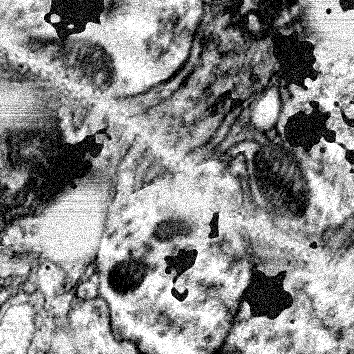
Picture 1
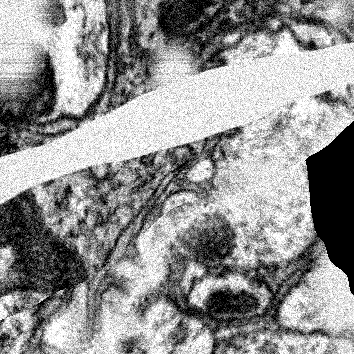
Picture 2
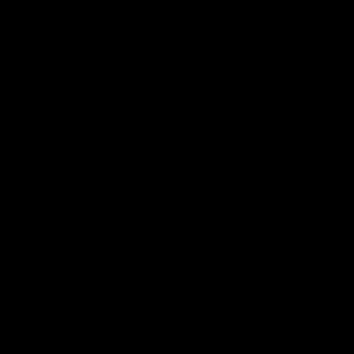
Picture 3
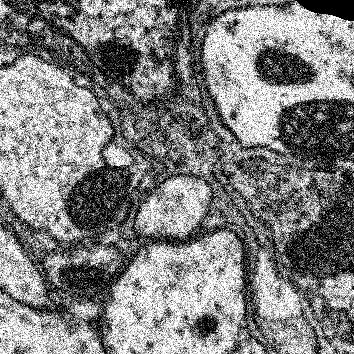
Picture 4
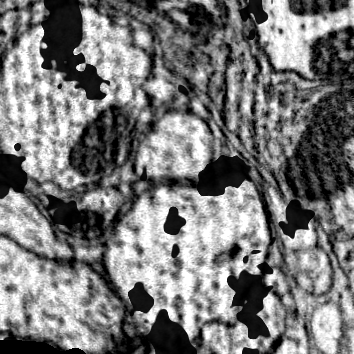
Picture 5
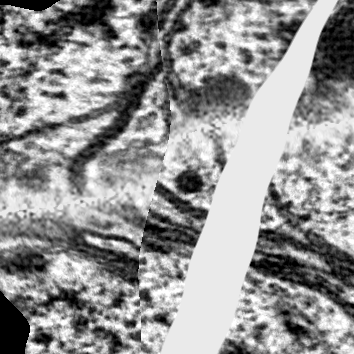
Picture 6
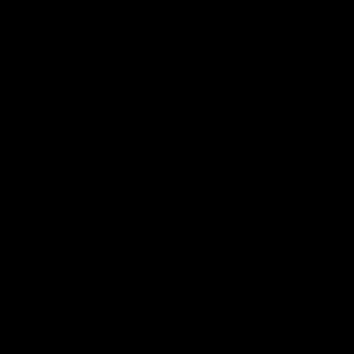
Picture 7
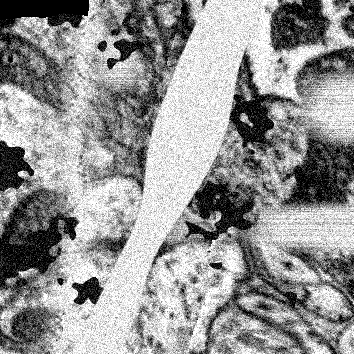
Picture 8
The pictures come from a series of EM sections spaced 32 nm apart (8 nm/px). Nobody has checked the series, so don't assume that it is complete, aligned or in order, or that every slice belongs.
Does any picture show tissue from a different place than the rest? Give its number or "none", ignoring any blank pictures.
6

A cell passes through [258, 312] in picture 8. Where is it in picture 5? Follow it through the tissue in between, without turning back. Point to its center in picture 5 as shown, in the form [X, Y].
[273, 279]

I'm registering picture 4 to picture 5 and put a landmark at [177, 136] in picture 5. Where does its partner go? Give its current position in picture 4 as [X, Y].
[176, 195]

